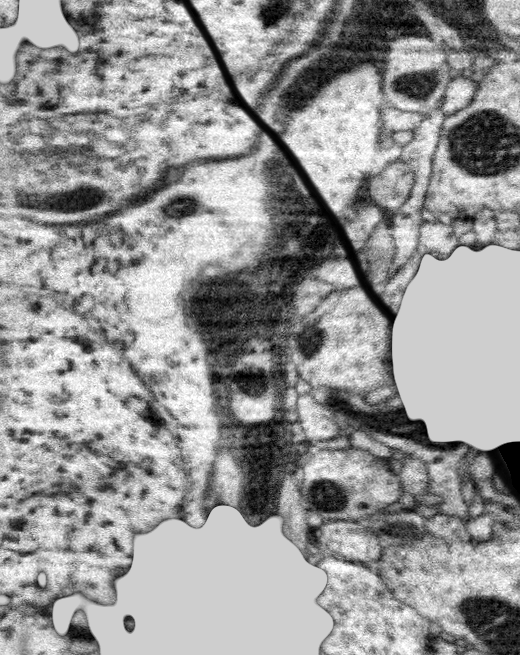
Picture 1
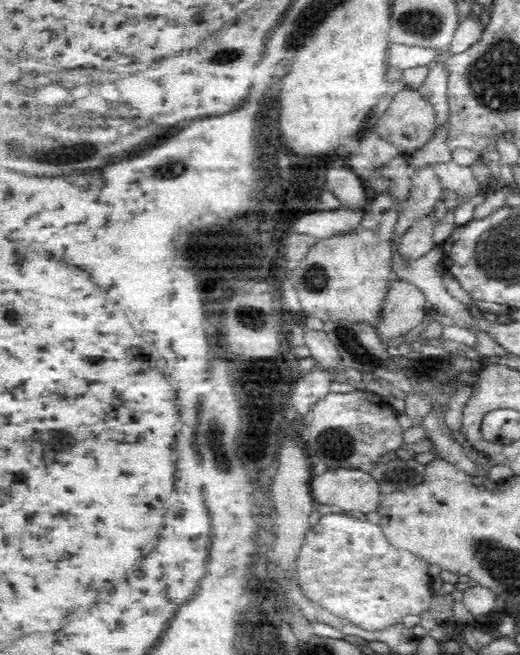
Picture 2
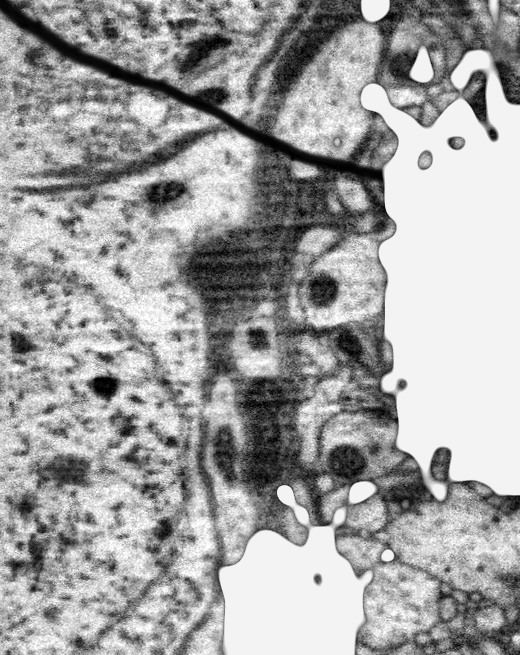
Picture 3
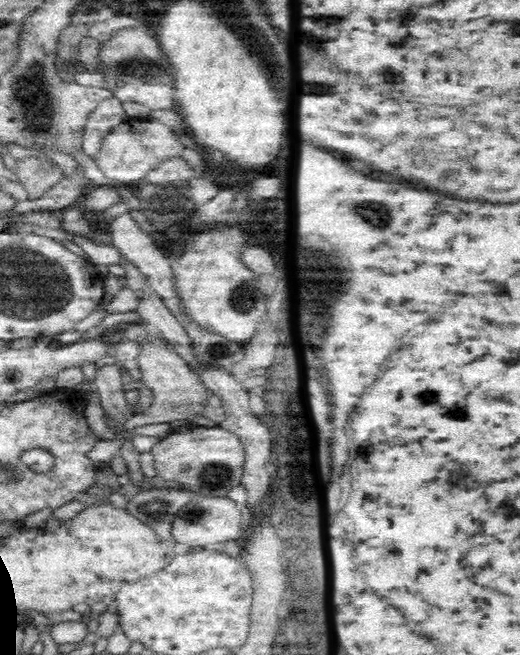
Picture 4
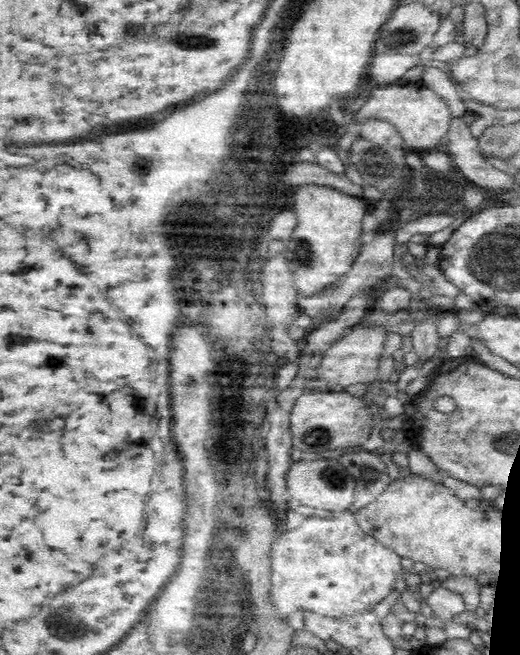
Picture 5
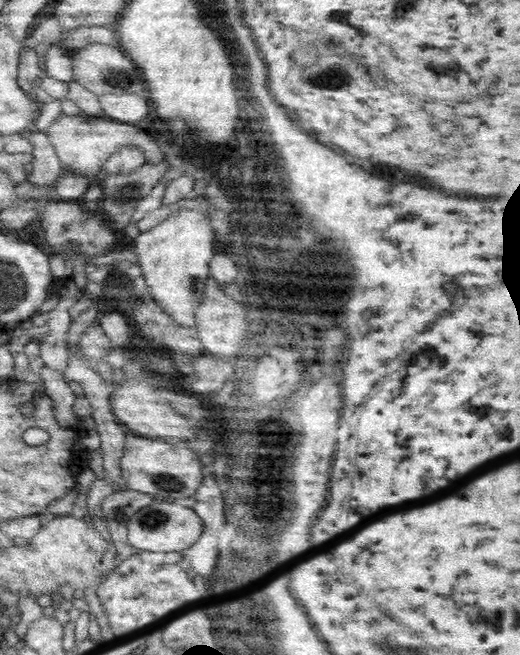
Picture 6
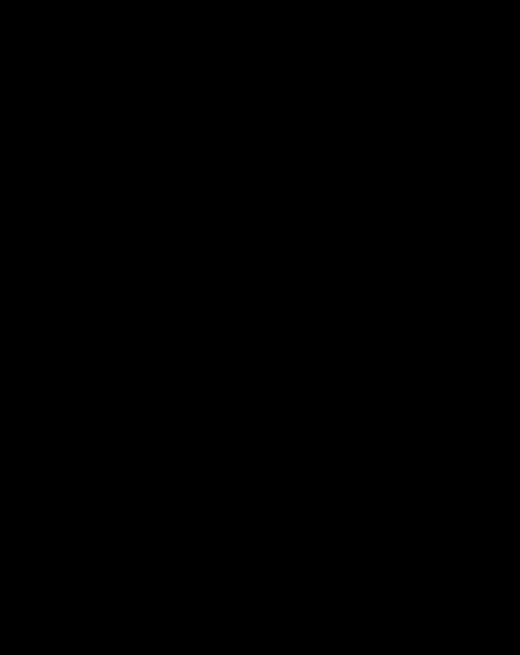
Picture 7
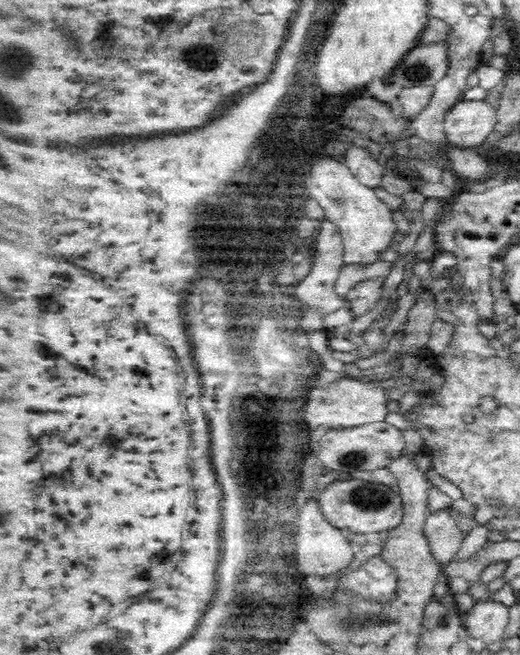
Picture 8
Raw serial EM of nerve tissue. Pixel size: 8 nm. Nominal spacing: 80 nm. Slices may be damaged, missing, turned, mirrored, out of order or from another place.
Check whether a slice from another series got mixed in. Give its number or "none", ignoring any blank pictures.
none

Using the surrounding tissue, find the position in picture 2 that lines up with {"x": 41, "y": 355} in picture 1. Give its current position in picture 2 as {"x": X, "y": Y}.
{"x": 26, "y": 306}

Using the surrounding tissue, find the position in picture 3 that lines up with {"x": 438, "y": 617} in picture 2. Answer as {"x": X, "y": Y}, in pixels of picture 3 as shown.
{"x": 450, "y": 637}

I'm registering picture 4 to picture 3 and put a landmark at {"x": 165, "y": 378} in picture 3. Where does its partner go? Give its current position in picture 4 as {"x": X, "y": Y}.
{"x": 365, "y": 389}

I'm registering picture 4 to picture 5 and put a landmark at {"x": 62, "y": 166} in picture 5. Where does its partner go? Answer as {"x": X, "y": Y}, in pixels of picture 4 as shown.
{"x": 461, "y": 217}

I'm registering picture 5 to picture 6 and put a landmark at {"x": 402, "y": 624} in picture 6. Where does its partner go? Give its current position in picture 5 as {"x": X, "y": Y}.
{"x": 71, "y": 587}

